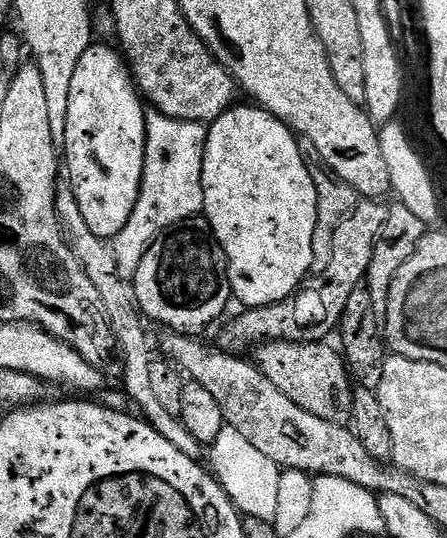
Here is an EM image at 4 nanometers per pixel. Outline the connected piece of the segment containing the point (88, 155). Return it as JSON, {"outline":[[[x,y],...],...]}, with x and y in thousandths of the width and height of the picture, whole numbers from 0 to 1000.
{"outline":[[[224,82],[192,89],[183,112],[174,112],[174,126],[166,126],[166,149],[157,149],[157,201],[148,201],[139,301],[152,307],[148,335],[161,344],[166,372],[174,372],[174,388],[210,439],[235,446],[257,442],[282,420],[282,409],[291,409],[291,394],[309,375],[327,283],[324,217],[324,191],[271,95]]]}

